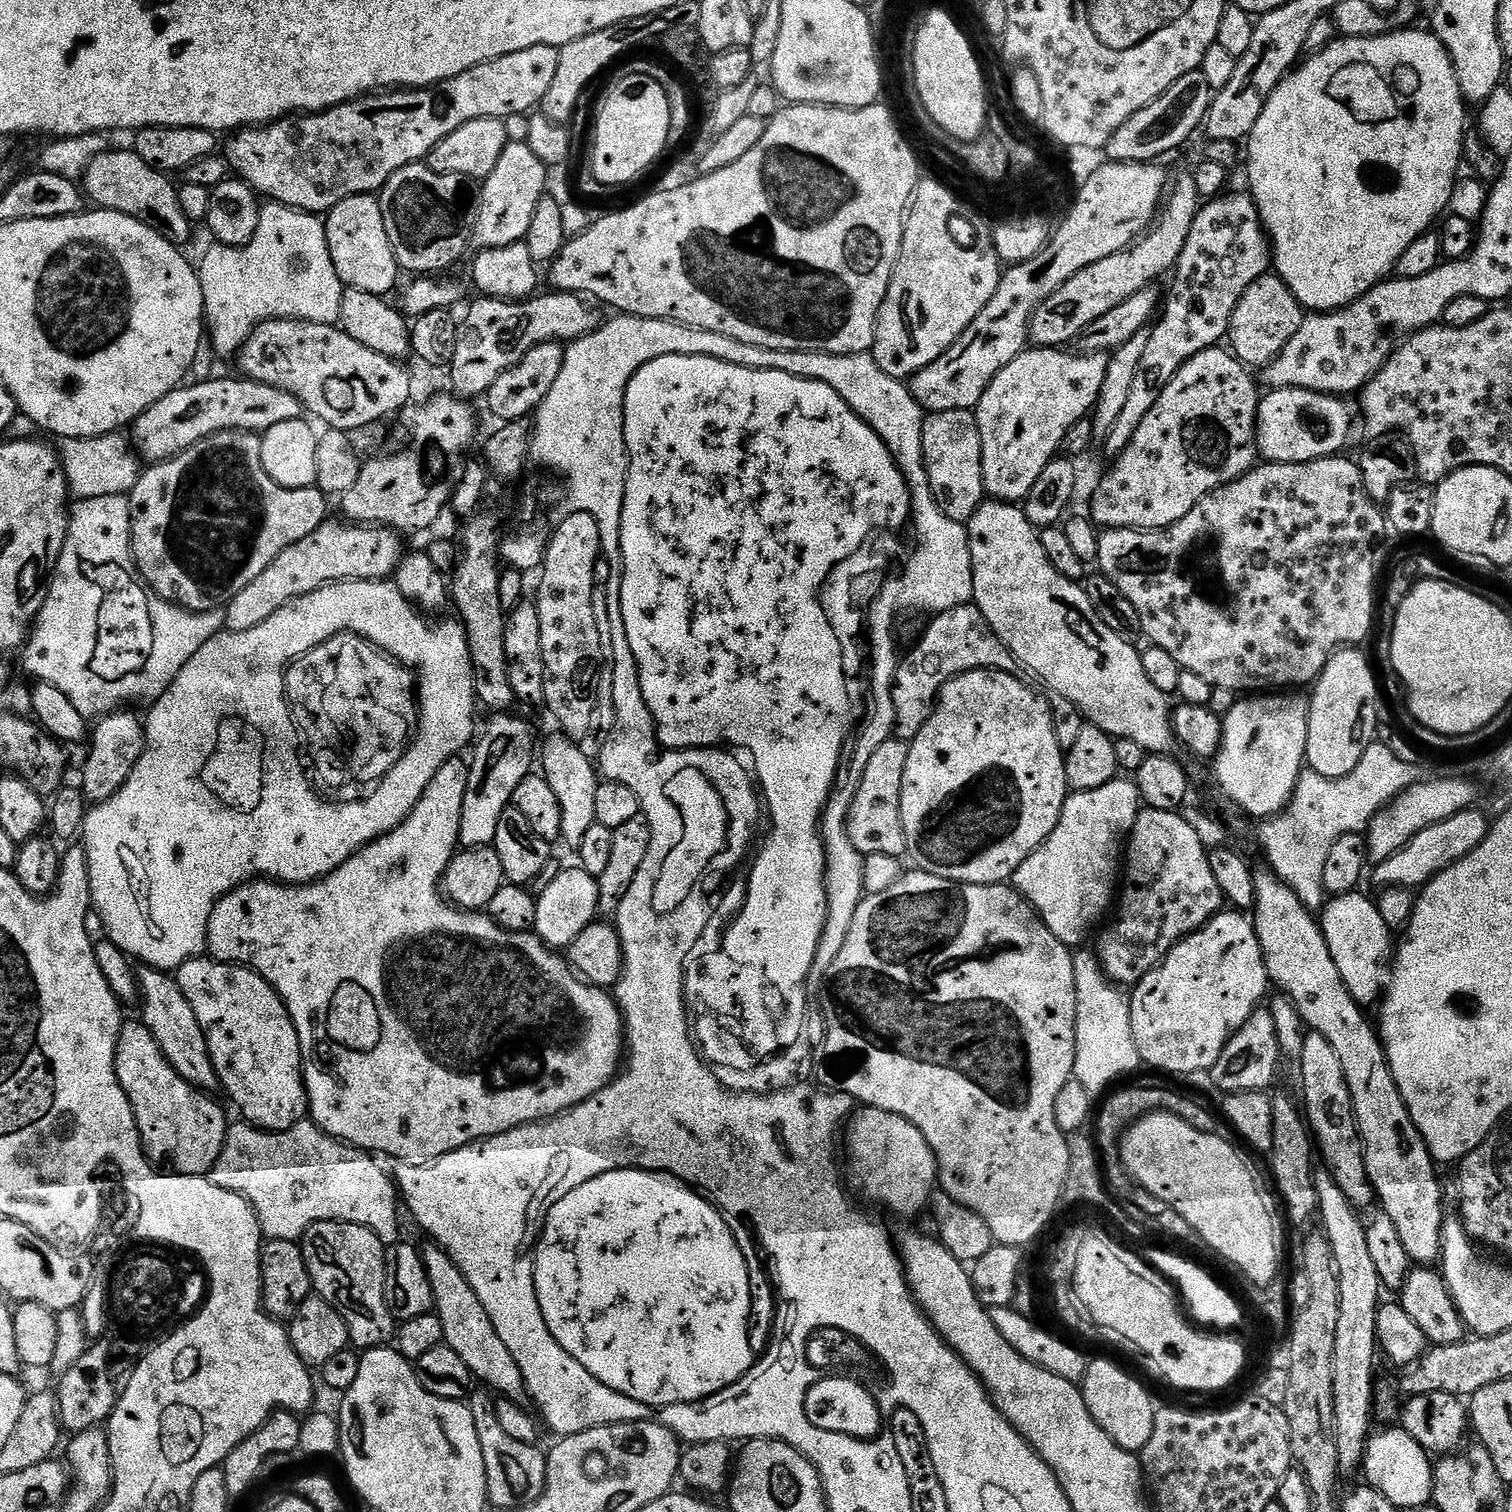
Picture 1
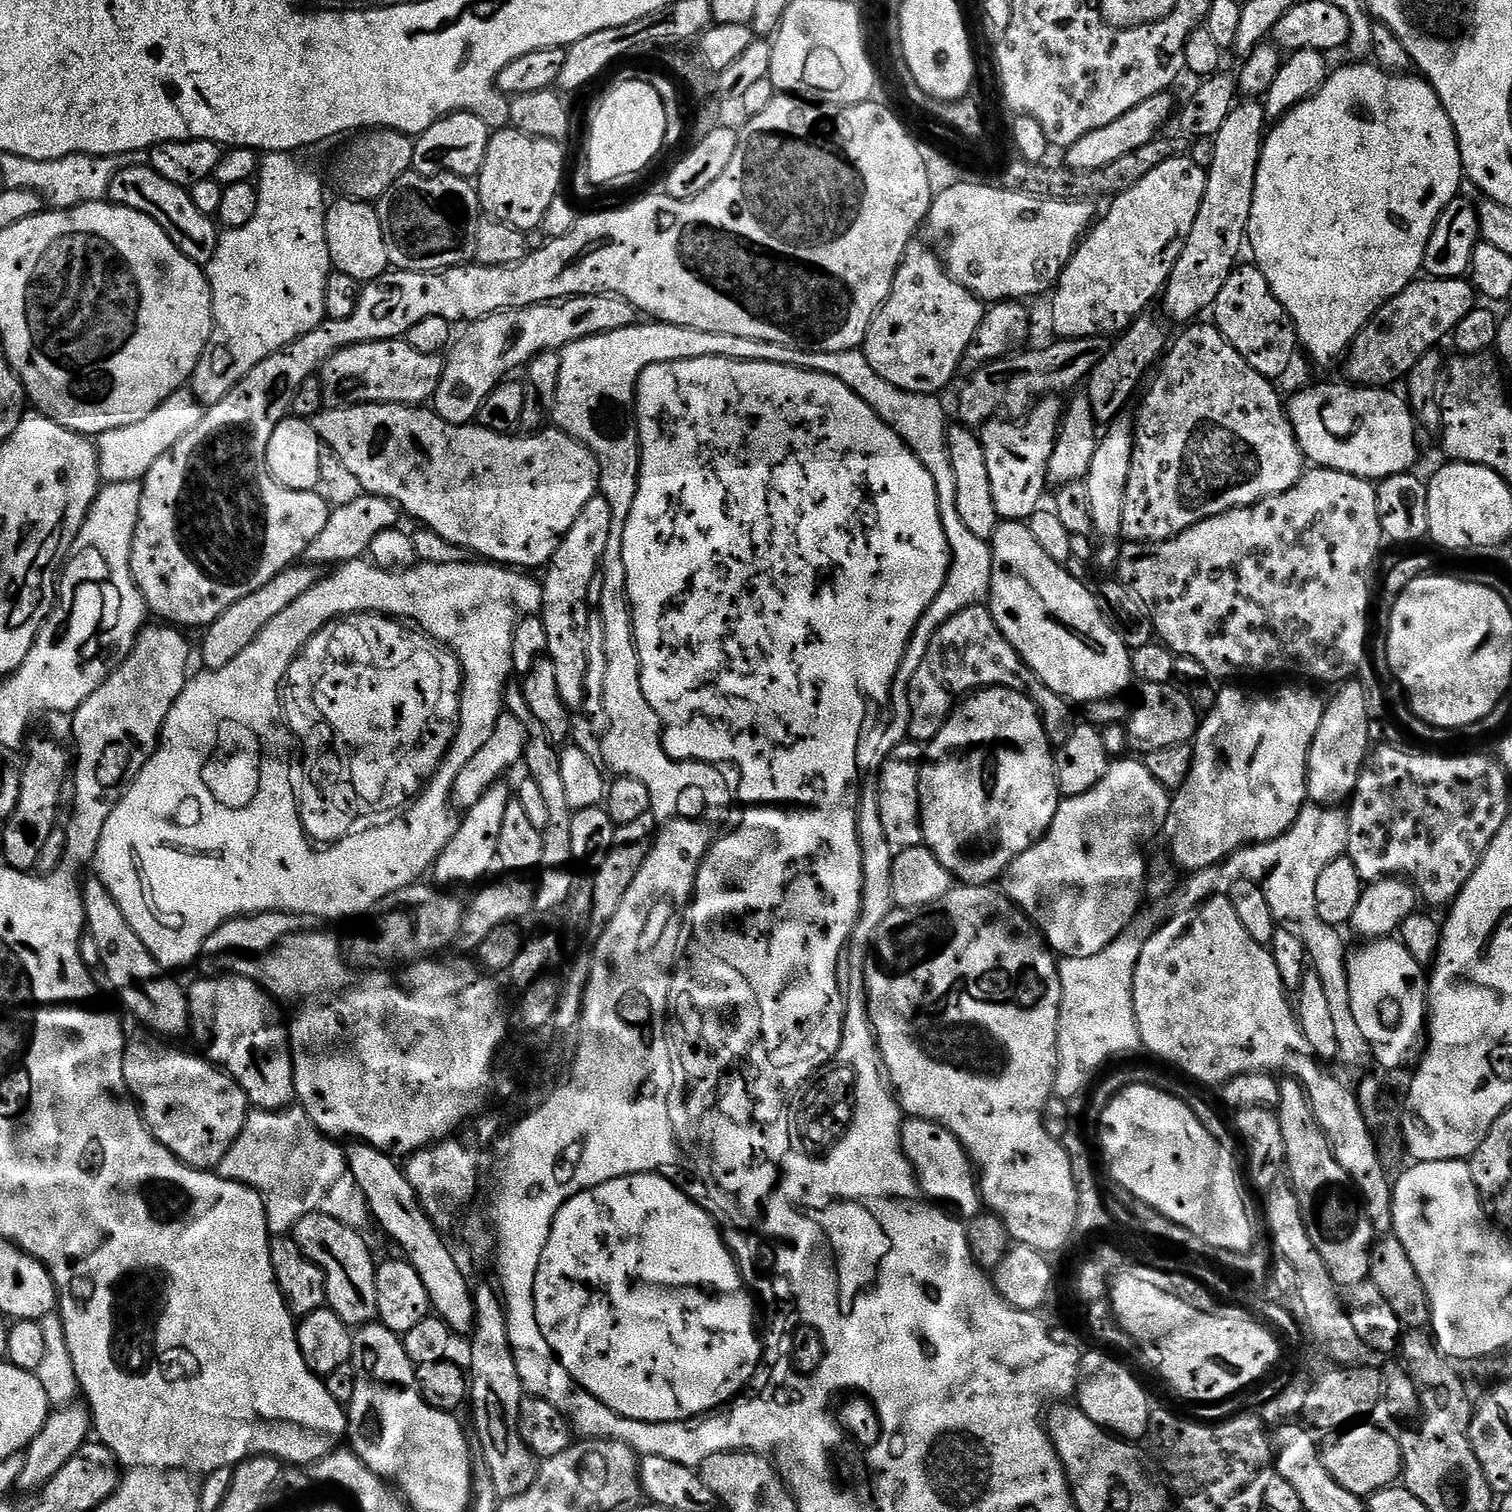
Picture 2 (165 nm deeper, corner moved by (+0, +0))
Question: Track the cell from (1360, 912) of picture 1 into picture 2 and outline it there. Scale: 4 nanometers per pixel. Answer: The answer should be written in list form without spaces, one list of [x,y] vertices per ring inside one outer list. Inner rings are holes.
[[[1396,938],[1370,940],[1359,946],[1357,952],[1352,950],[1348,954],[1354,1022],[1358,1022],[1362,1035],[1372,1047],[1373,1061],[1377,1060],[1384,1068],[1404,1068],[1417,1059],[1426,1032],[1428,976],[1425,965],[1414,962],[1410,950]]]

